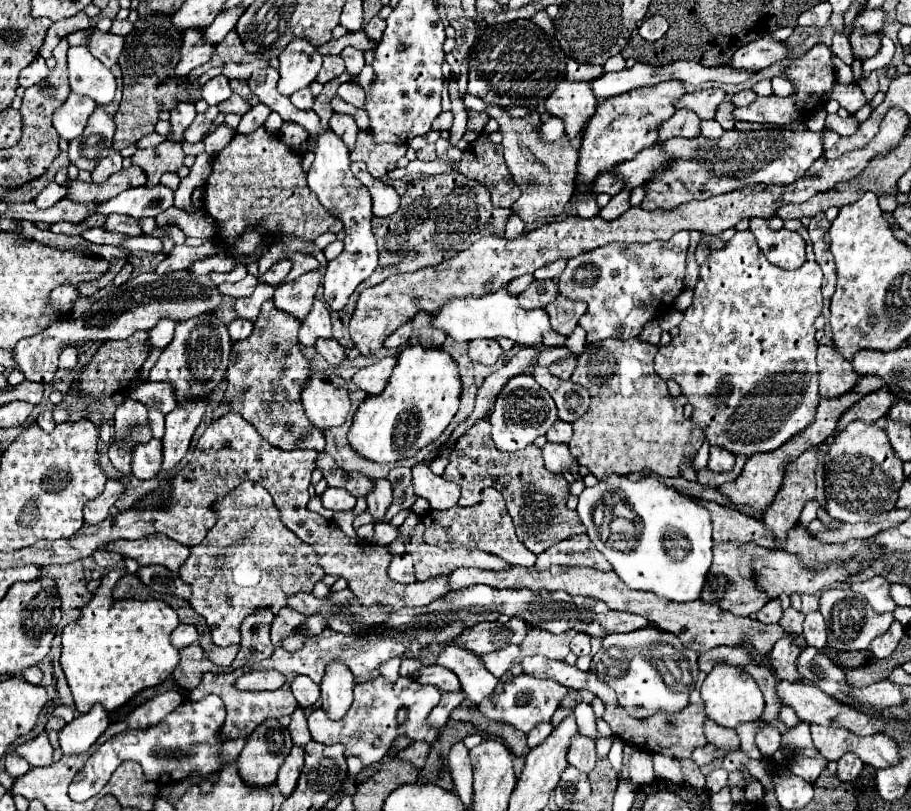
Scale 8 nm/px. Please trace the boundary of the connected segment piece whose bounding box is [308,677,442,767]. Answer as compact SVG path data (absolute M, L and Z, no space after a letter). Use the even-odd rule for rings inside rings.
M376 677L354 687L354 703L340 721L328 719L328 715L318 709L308 717L308 727L314 741L324 745L342 743L346 747L346 755L362 757L364 767L368 767L370 763L380 761L388 753L392 741L398 735L406 735L412 741L432 743L438 735L426 723L426 717L440 703L440 697L442 691L438 687L422 685L412 677L400 677L396 683L386 683L382 677Z

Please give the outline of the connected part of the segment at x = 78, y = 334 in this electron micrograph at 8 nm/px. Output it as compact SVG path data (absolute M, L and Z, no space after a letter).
M176 271L168 275L138 273L128 283L102 293L102 297L78 319L54 321L54 325L44 329L44 333L24 337L12 349L12 357L28 381L50 383L54 379L54 373L58 371L58 357L68 345L82 347L86 341L120 341L130 337L138 329L150 331L160 319L166 317L182 321L200 313L210 313L218 307L220 301L222 295L218 287L210 281L210 277L198 277L190 271Z

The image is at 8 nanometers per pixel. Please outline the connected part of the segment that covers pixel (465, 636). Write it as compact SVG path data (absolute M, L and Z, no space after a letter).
M512 617L508 623L478 623L472 629L464 631L454 645L464 647L474 651L476 655L484 655L484 653L492 653L498 651L510 643L520 645L526 637L526 633L530 631L532 625L526 625L526 621L522 621L520 617Z

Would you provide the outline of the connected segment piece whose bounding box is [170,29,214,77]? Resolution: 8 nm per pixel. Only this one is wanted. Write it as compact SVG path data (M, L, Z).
M198 29L184 33L182 49L180 49L180 61L174 67L174 73L170 77L186 77L194 67L204 65L212 57L214 45L204 43L200 39L200 35L202 35L202 31L198 31Z

